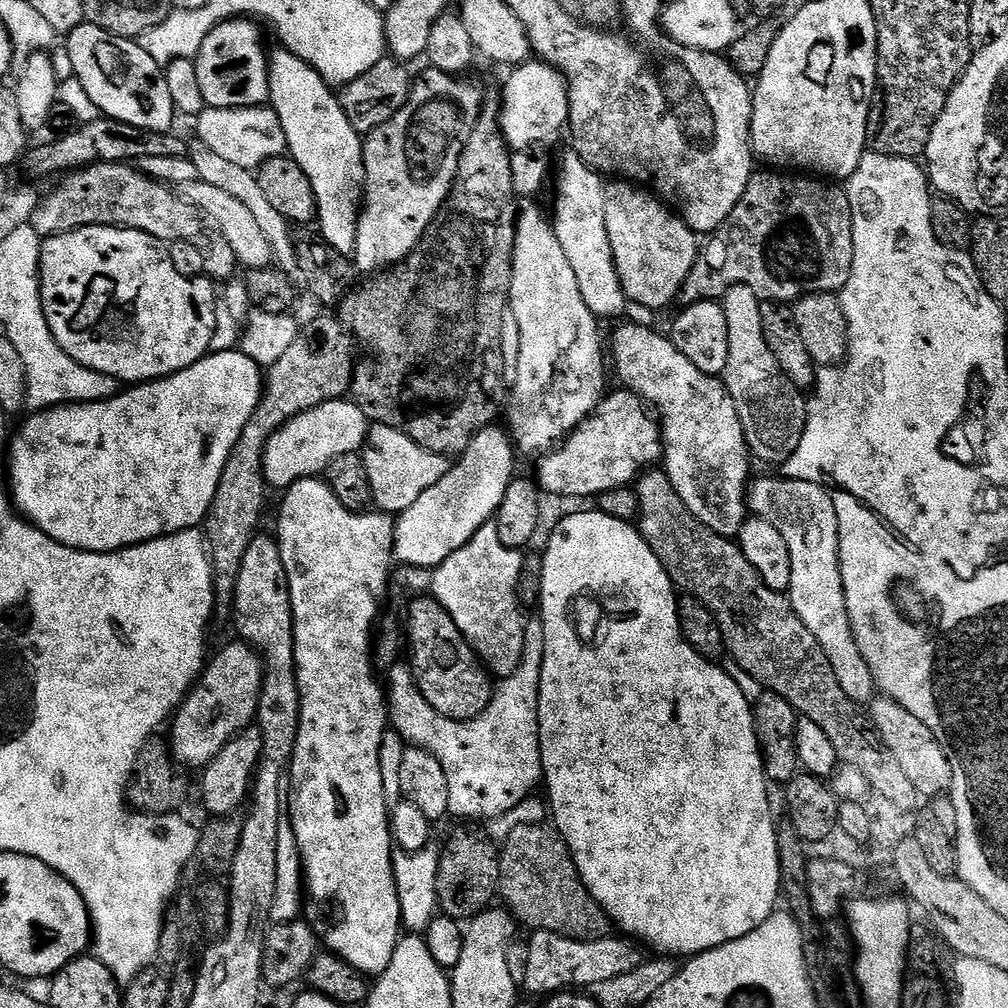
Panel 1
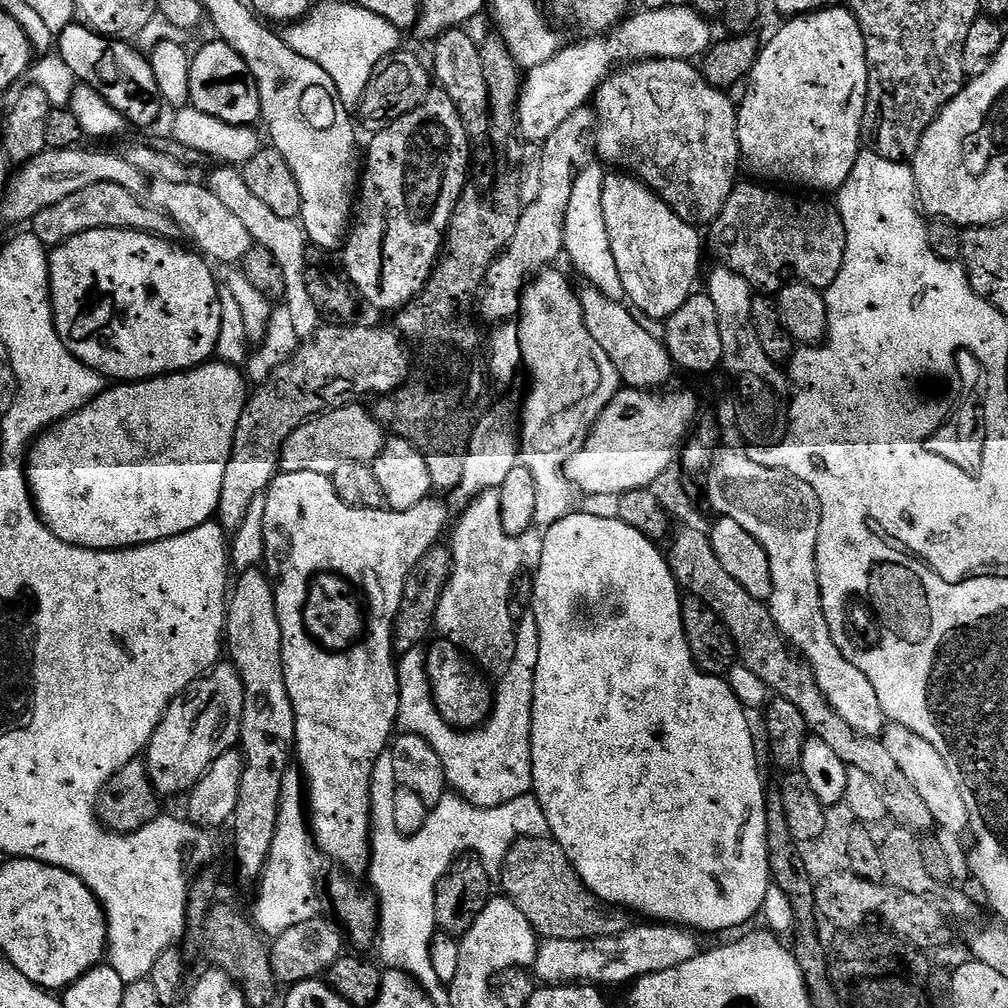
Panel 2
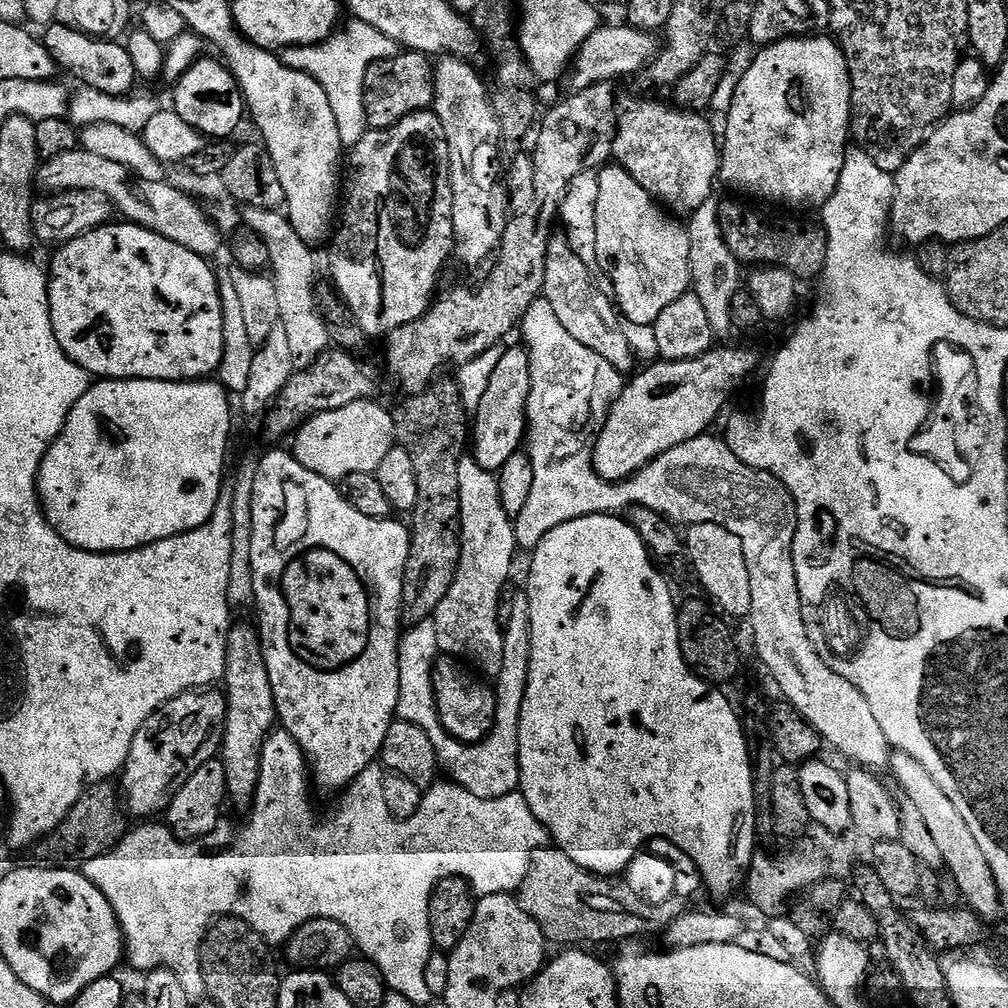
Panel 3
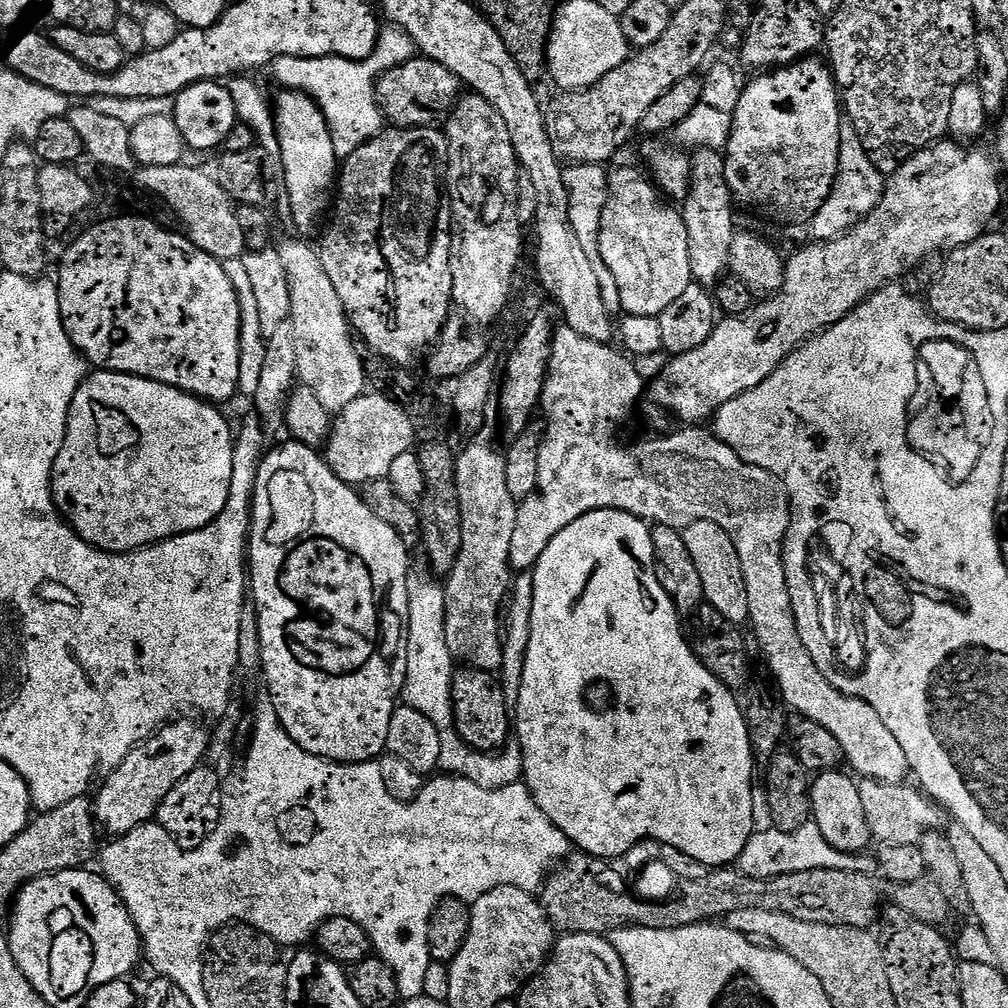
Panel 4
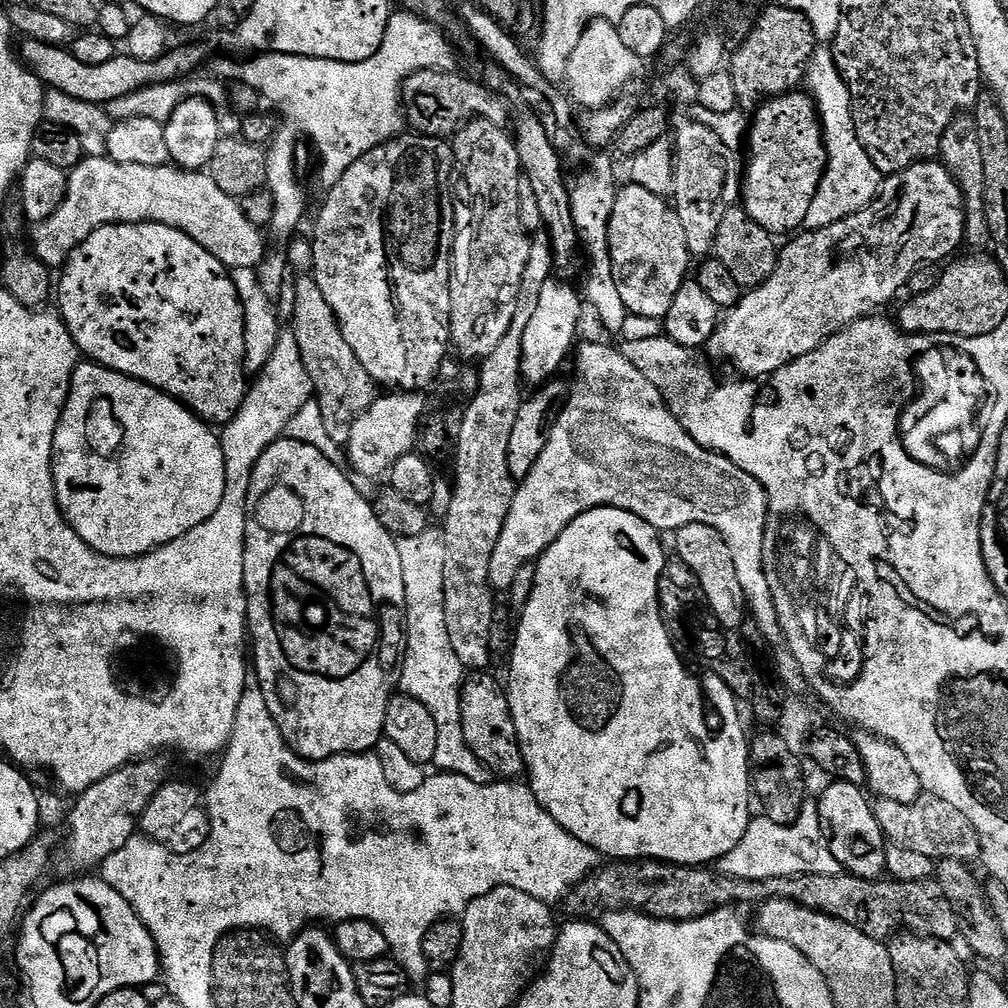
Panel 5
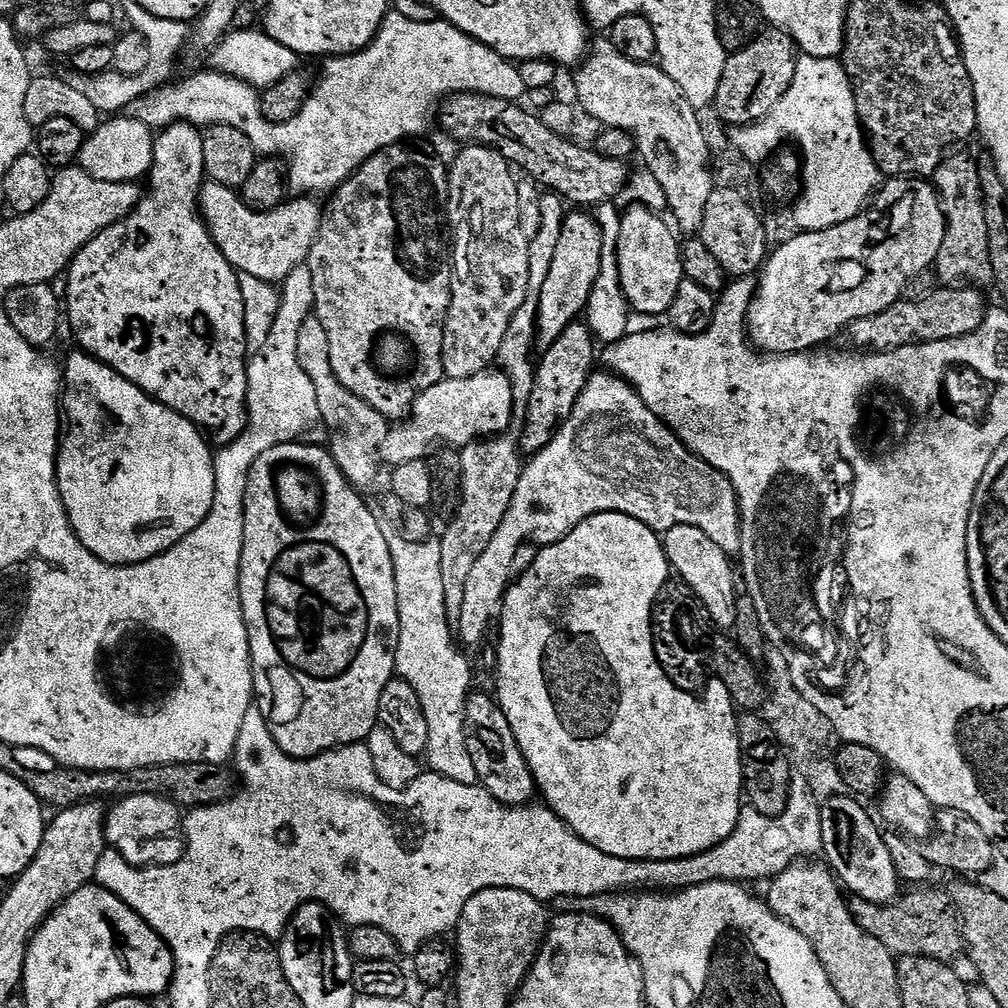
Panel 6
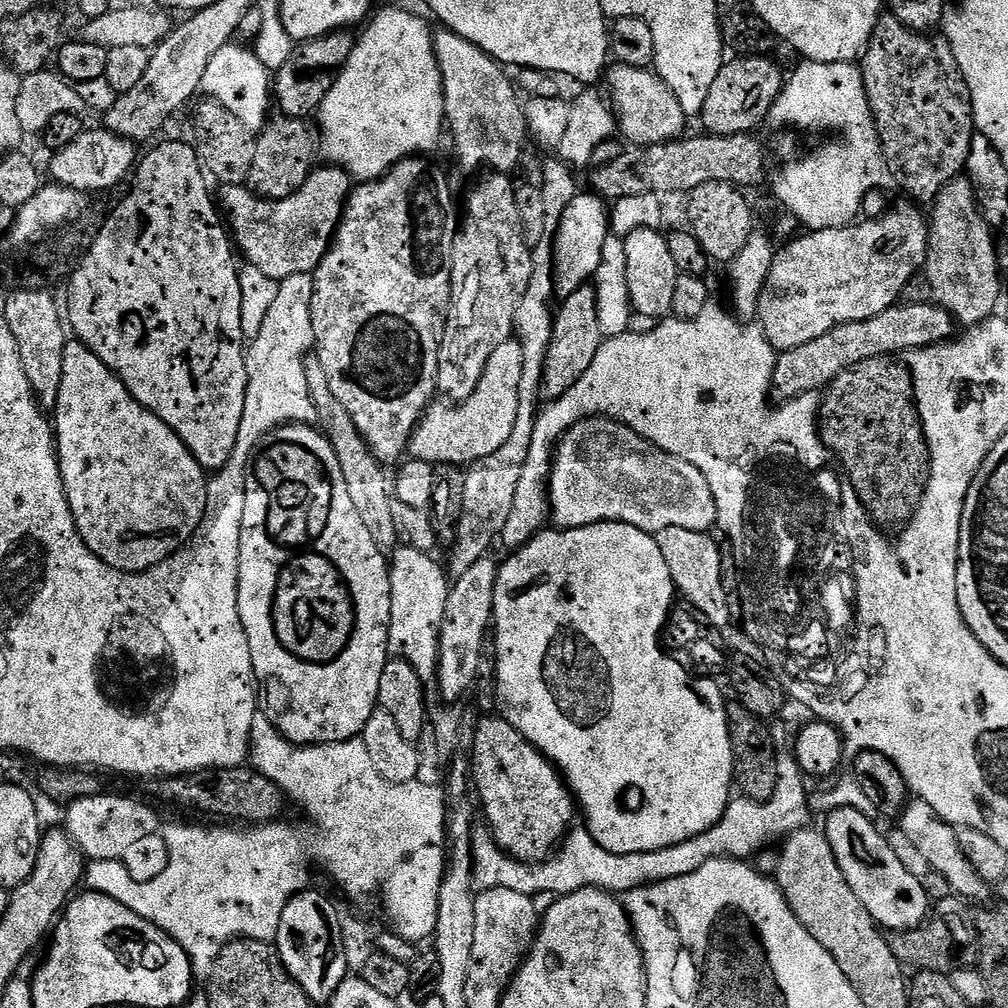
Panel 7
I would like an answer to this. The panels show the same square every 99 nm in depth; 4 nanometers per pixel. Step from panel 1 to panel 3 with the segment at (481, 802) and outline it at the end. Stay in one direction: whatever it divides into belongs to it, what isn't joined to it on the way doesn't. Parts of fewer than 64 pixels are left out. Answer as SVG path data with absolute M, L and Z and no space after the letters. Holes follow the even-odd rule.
M520 594L520 597L512 604L512 617L507 617L504 628L505 638L505 668L498 677L498 707L496 709L496 724L492 727L492 732L486 739L478 744L466 744L461 740L454 739L445 730L441 722L440 715L436 708L436 691L433 690L433 676L435 673L435 663L440 656L438 646L438 634L435 621L424 621L413 625L402 637L400 644L400 688L399 704L396 707L397 719L408 721L411 724L421 726L427 731L427 737L434 744L437 752L437 759L449 772L451 779L465 788L470 794L478 798L493 800L502 798L517 791L520 787L520 766L522 763L522 753L520 751L521 742L521 714L522 706L525 702L525 694L528 689L529 662L532 660L532 623L530 622L530 602L527 595Z

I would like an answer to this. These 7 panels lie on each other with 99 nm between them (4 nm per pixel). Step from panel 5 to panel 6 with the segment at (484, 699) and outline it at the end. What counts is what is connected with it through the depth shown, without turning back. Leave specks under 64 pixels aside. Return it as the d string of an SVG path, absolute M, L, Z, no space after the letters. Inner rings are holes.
M476 690L466 702L465 740L474 770L478 770L482 787L503 804L527 805L537 795L536 780L532 777L528 759L518 746L518 738L514 738L510 722L506 722L506 714L489 693L488 696Z

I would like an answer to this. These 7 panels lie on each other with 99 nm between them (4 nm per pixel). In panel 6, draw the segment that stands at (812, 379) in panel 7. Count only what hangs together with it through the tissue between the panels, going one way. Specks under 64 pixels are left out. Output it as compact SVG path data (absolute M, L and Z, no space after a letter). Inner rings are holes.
M937 287L934 294L917 300L899 299L877 316L862 318L849 324L846 336L860 350L888 352L907 344L919 344L926 340L953 340L966 334L974 334L982 326L986 315L984 292L979 287Z

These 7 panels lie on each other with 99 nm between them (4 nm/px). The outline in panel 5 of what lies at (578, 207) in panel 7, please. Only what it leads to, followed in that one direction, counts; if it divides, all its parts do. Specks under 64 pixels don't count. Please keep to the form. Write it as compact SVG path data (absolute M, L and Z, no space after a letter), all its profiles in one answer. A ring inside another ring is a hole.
M553 278L546 282L546 286L542 286L536 309L534 310L533 316L530 317L529 324L526 325L526 331L522 338L522 370L520 373L522 374L525 385L529 389L543 388L549 380L553 379L559 373L556 371L563 366L564 359L567 356L569 359L570 353L577 343L576 327L580 324L580 304L582 306L581 293L579 291L576 293L575 286L567 284L564 280Z

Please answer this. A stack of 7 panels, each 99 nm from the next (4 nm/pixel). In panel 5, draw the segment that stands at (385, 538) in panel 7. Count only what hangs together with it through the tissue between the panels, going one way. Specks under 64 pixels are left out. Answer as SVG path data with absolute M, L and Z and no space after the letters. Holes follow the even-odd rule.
M308 274L301 275L299 279L296 284L296 297L292 300L290 328L296 334L302 362L312 379L315 399L320 399L320 424L334 443L344 446L348 443L354 422L376 401L378 385L370 378L370 374L366 374L354 350L346 346L340 321L330 310L330 304L323 297L316 279Z

